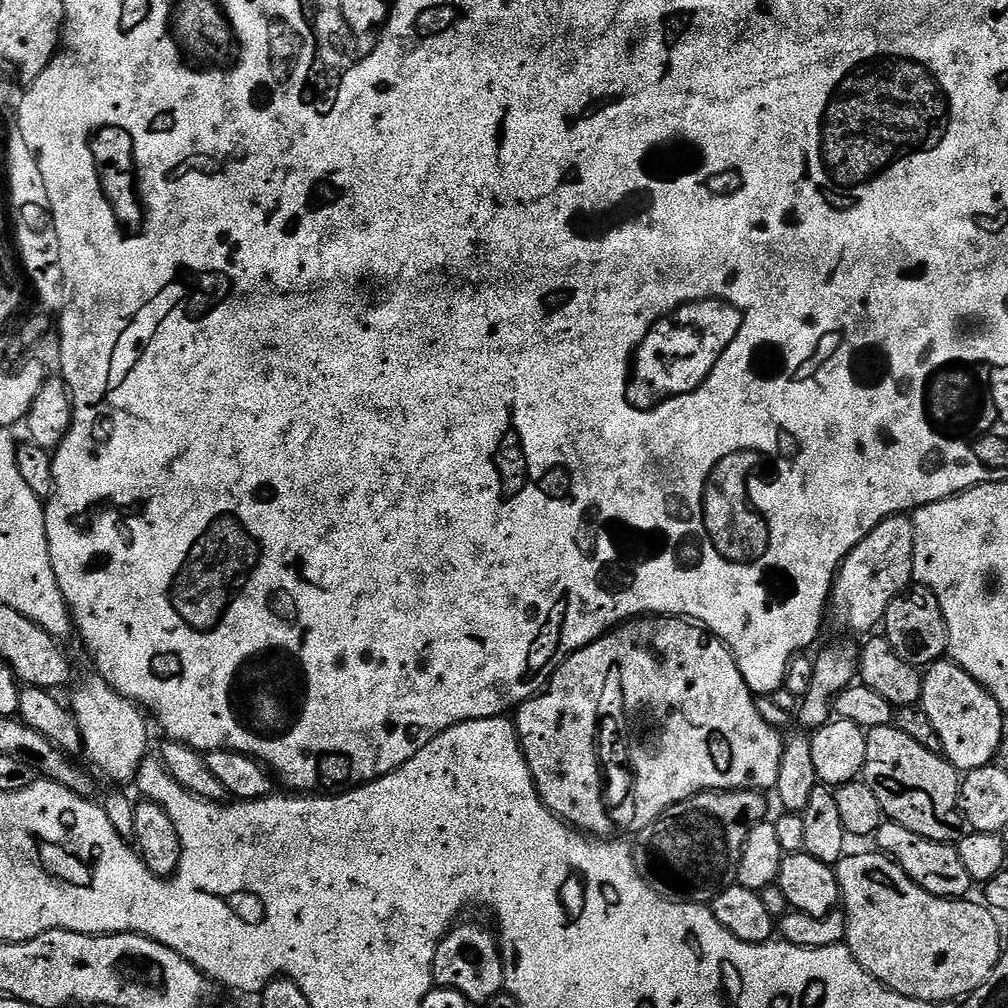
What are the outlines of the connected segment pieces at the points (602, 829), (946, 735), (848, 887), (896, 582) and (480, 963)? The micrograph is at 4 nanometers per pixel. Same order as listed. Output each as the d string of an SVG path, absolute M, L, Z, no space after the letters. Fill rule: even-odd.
M649 615L647 618L633 618L609 631L592 644L588 644L582 650L572 653L564 659L560 669L552 675L551 680L544 685L542 691L535 698L527 700L524 704L519 705L514 712L514 723L516 725L516 733L520 739L520 745L524 751L526 762L530 766L530 774L536 783L536 789L540 795L540 800L546 805L554 815L560 817L565 824L571 824L573 828L587 834L592 838L612 838L615 832L629 832L635 834L641 832L646 826L650 826L663 812L670 810L670 806L674 806L678 802L682 802L686 798L696 796L699 792L746 792L749 790L768 790L775 789L778 782L778 770L782 766L782 754L784 753L785 737L780 736L781 729L779 727L768 724L763 721L758 714L758 706L756 705L757 697L746 686L746 682L742 678L742 674L738 670L738 666L734 662L732 652L711 632L705 630L701 625L695 622L689 622L684 618L673 618L670 616Z
M944 658L931 665L922 676L922 698L919 707L938 730L940 752L956 771L967 774L991 765L998 754L998 746L1006 735L1006 714L998 702L962 666Z
M879 851L860 852L857 856L846 854L834 865L836 877L838 878L838 886L840 887L840 899L842 901L842 911L846 918L846 926L848 927L848 935L846 943L848 949L852 951L852 957L859 962L864 969L872 975L875 980L879 980L885 988L889 988L891 992L902 994L906 998L914 998L915 1000L925 1000L933 1006L940 1006L943 1000L956 1000L967 998L972 995L976 989L981 988L990 978L990 974L994 970L994 966L1000 961L1002 945L1000 945L1000 924L991 908L983 903L971 904L971 899L963 900L947 900L946 898L938 898L934 894L930 894L926 890L922 890L922 886L918 886L912 879L900 869L900 867L888 859L887 856Z
M907 515L891 516L874 526L874 530L870 530L854 550L850 550L836 573L830 597L831 619L833 616L842 627L852 632L871 633L871 628L883 621L887 607L909 591L914 580L913 558L914 526Z
M460 922L442 938L432 963L432 983L437 988L458 990L468 999L469 1005L487 1005L505 991L504 961L500 959L500 945L495 931L480 924Z

